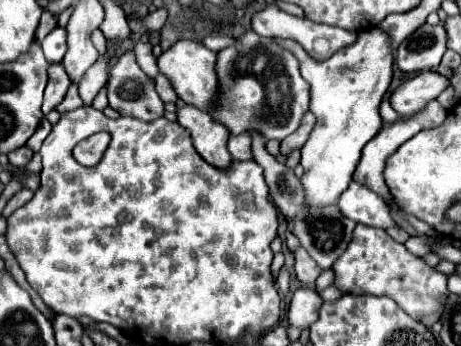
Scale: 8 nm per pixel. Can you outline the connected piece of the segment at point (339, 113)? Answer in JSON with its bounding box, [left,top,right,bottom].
[277,28,393,208]

